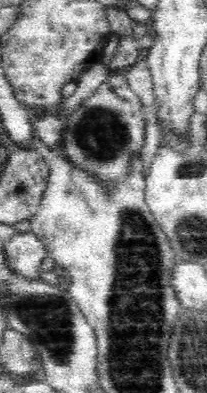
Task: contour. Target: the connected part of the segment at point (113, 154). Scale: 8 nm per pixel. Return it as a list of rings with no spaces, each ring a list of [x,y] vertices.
[[[114,69],[95,87],[89,96],[85,97],[63,121],[61,133],[61,151],[65,160],[81,171],[85,171],[88,176],[96,178],[101,187],[105,187],[107,195],[114,193],[114,188],[110,187],[124,184],[130,177],[134,157],[142,151],[144,139],[146,139],[146,115],[145,107],[140,100],[140,96],[130,88],[127,77],[123,69]]]

